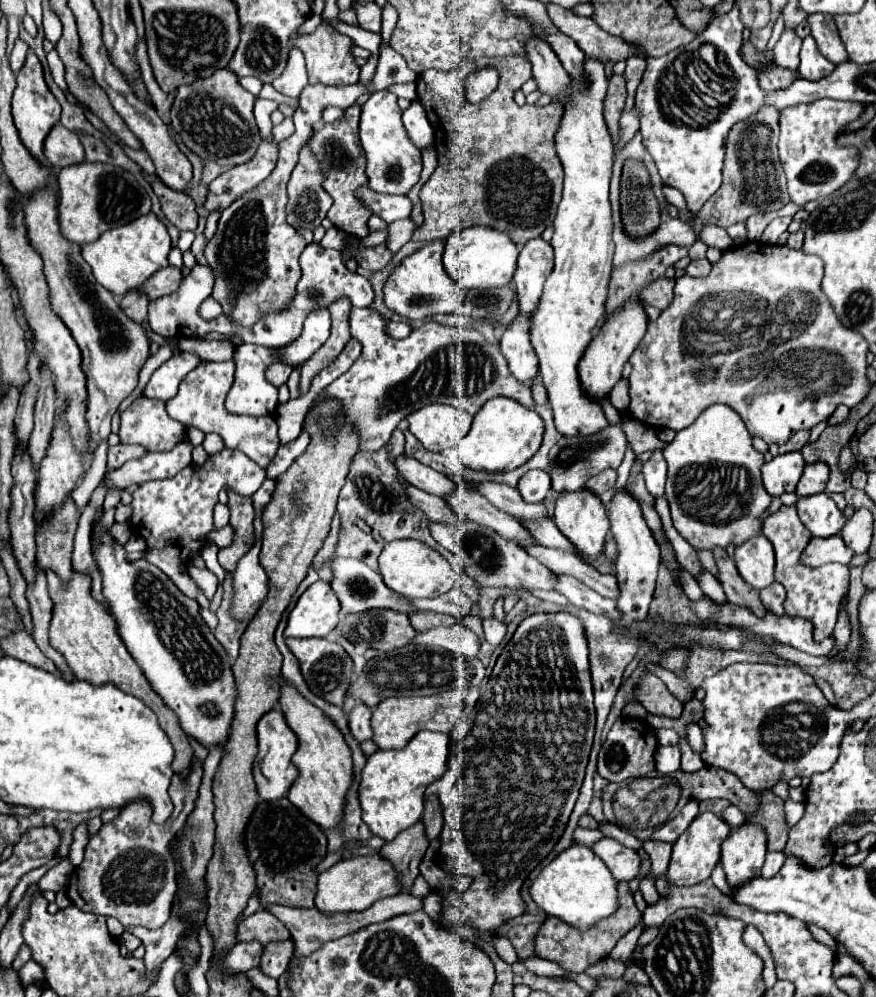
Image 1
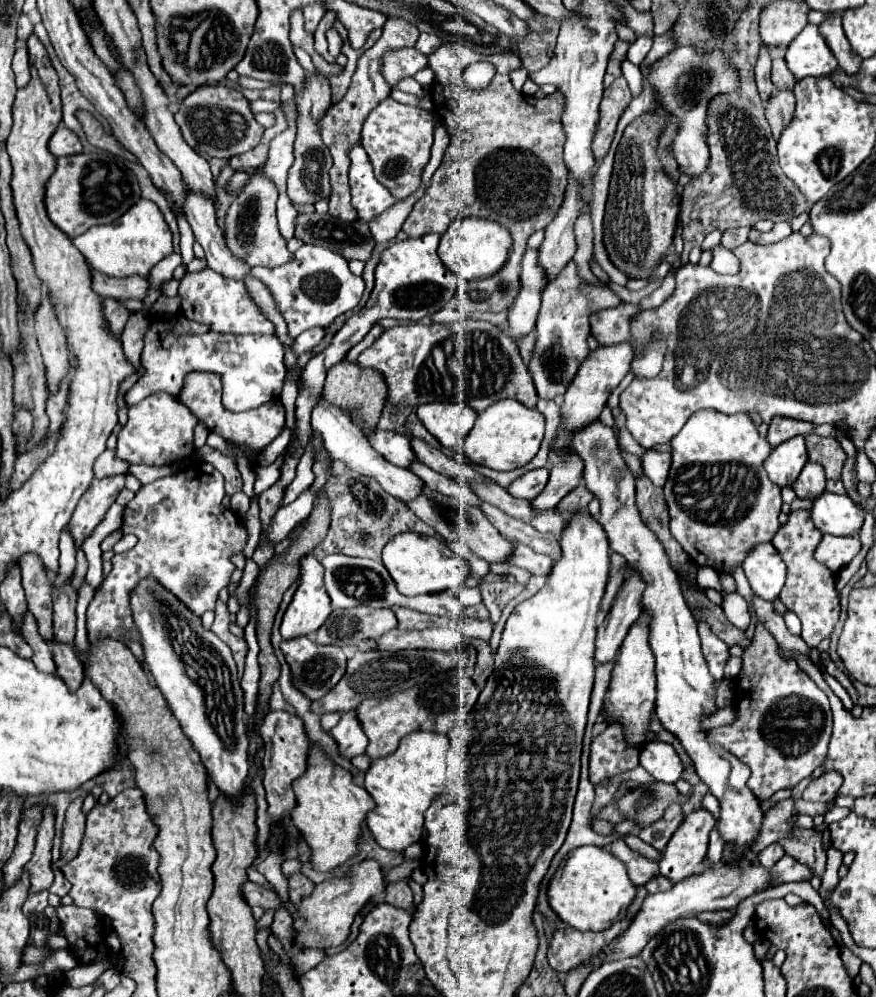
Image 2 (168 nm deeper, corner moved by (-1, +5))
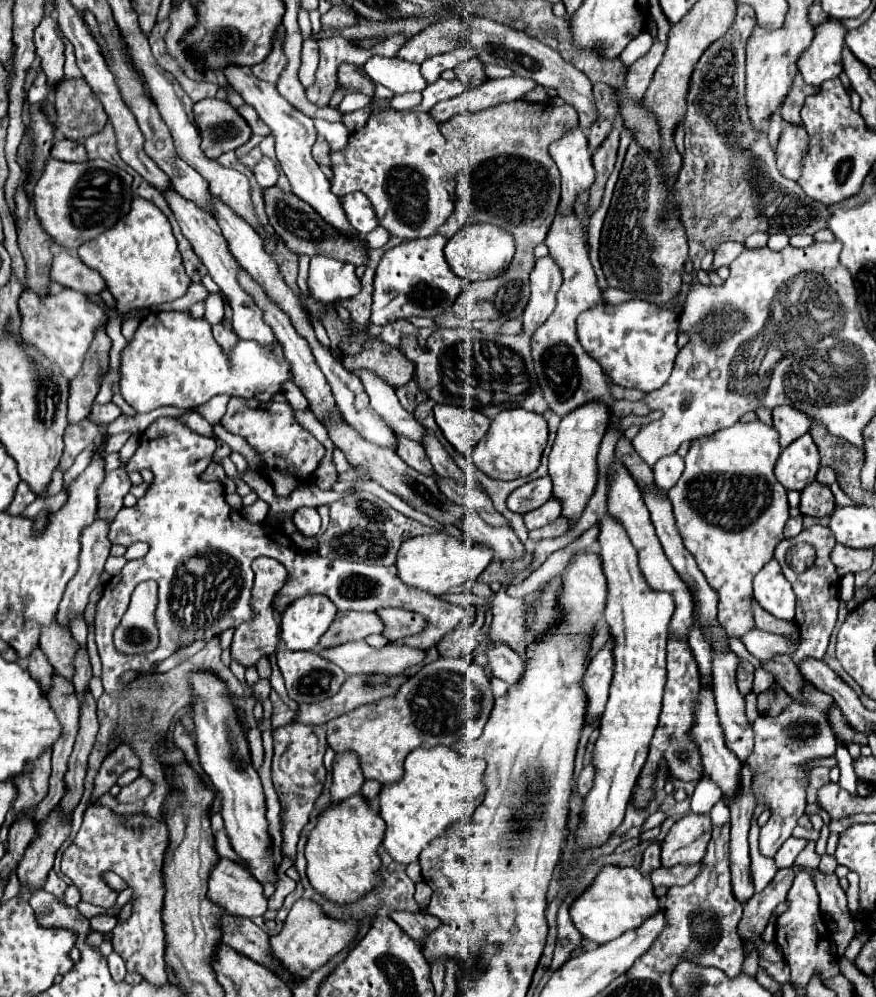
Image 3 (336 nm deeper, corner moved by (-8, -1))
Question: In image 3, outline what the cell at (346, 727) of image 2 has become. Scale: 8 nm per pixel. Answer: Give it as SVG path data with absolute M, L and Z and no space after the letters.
M355 751L337 753L333 759L333 785L331 785L331 803L343 801L361 791L365 777Z

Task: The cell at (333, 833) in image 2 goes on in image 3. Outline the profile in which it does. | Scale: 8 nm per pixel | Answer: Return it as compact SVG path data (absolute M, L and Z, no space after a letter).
M353 795L313 817L305 845L307 877L313 889L331 901L351 903L373 889L379 881L381 859L377 847L383 841L385 821L363 795Z

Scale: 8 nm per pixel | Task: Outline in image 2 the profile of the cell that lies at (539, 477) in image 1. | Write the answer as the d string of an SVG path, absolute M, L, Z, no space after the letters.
M542 467L542 469L532 469L530 473L518 477L510 487L508 487L508 493L518 497L518 499L534 499L542 493L542 489L546 487L548 483L548 469Z

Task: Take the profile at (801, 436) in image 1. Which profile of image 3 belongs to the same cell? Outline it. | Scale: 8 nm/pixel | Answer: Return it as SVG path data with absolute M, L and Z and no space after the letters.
M777 407L773 409L773 427L779 431L781 435L781 447L791 445L795 439L799 439L801 435L809 433L809 429L813 427L811 419L805 417L805 413L793 409L793 407Z

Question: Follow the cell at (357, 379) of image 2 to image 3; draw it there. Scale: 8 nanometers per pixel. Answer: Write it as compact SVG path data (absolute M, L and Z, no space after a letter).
M371 339L359 355L345 357L343 367L347 371L373 371L393 389L403 387L413 377L413 367L409 365L409 361L405 361L405 357L401 357L401 353L397 353L395 347L389 347L377 339Z

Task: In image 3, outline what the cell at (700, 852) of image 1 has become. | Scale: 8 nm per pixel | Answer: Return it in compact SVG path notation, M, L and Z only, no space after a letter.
M687 813L679 819L661 845L661 865L693 865L699 863L711 841L711 819L709 815Z

